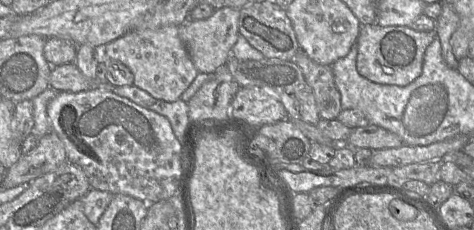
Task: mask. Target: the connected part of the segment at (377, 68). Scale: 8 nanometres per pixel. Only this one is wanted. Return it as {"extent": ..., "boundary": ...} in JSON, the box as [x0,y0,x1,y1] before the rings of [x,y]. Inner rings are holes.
{"extent":[356,23,435,85],"boundary":[[[376,23],[363,25],[356,41],[357,71],[377,84],[409,85],[421,75],[426,48],[434,39],[435,31],[414,31],[407,26],[381,27]]]}

